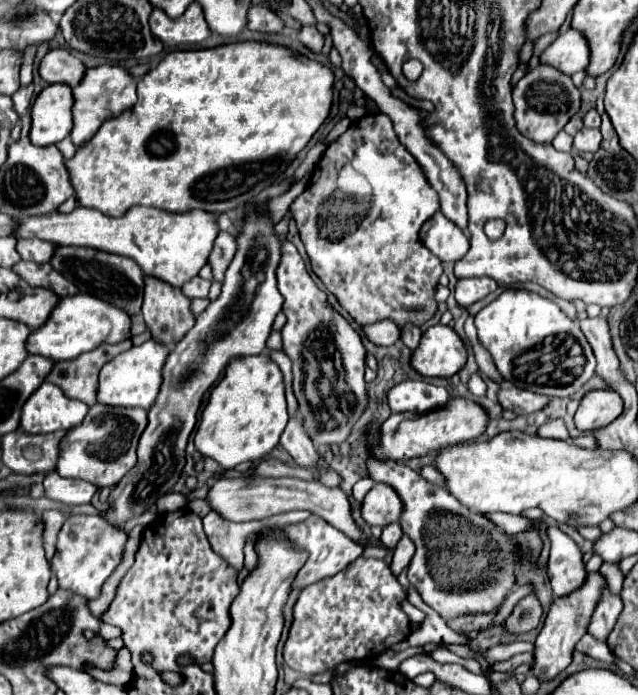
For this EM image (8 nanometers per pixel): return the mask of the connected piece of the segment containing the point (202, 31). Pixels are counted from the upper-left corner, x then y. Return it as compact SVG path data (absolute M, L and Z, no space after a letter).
M194 1L188 11L178 19L168 17L162 9L154 9L150 17L150 29L168 47L200 43L210 35L204 9L198 1Z

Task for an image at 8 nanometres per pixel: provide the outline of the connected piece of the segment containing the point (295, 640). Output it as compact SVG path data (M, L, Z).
M358 557L342 573L302 589L294 605L294 621L288 639L284 643L284 663L298 673L320 675L324 671L332 671L342 661L374 659L376 655L384 653L394 643L400 643L410 635L412 625L408 615L402 611L404 599L406 599L406 589L398 583L396 575L392 573L386 561Z

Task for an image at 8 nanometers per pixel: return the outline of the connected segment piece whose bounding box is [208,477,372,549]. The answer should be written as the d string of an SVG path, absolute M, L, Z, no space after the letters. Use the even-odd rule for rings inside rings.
M222 477L216 481L208 493L208 501L214 511L218 511L222 517L230 521L252 521L252 519L266 519L284 511L292 509L308 509L314 515L328 521L332 527L342 531L346 537L350 537L360 547L368 549L372 537L364 533L364 529L354 521L352 517L352 505L342 489L330 489L324 487L318 481L304 481L298 477L282 477L282 479L242 479L242 477Z

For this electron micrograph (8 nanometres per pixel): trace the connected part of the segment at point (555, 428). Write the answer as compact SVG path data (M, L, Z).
M552 419L538 429L538 435L540 437L552 437L552 439L568 439L568 429L566 429L562 419Z

